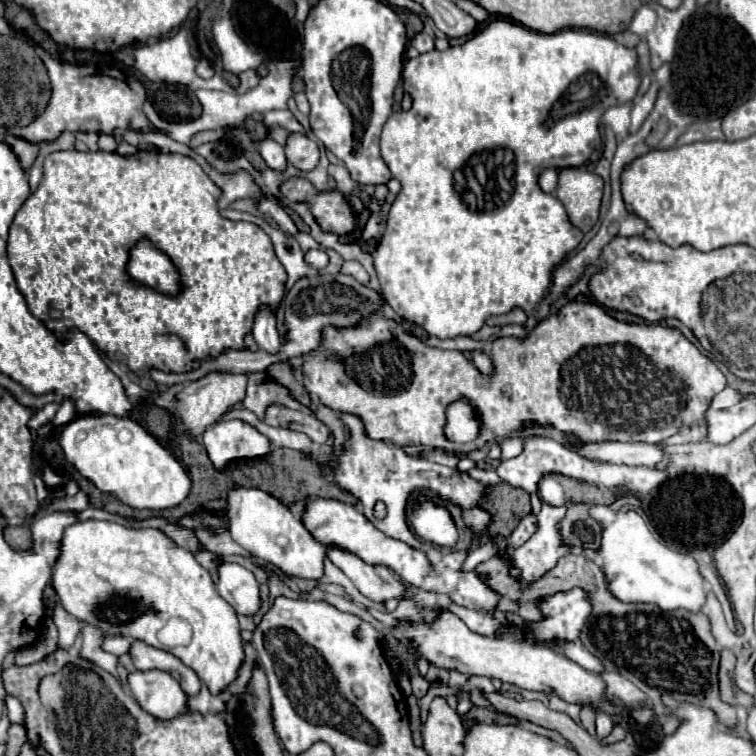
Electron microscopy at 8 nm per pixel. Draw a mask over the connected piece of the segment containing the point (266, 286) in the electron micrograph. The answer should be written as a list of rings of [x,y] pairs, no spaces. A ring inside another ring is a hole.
[[[69,150],[69,152],[53,152],[51,156],[47,156],[45,160],[45,168],[43,168],[43,180],[39,184],[39,188],[35,190],[35,194],[31,194],[25,204],[19,208],[19,212],[13,218],[11,230],[9,230],[9,242],[7,242],[7,254],[9,254],[9,264],[13,268],[17,286],[21,290],[21,294],[25,296],[25,302],[31,310],[33,316],[39,316],[39,320],[43,320],[47,324],[47,328],[51,328],[57,336],[63,336],[67,332],[67,328],[79,328],[83,334],[87,334],[101,350],[107,352],[107,356],[115,362],[123,362],[125,366],[129,366],[131,370],[147,370],[147,368],[163,368],[169,372],[187,372],[187,368],[191,368],[191,364],[199,364],[199,360],[203,360],[203,356],[217,356],[219,352],[227,350],[227,348],[245,348],[245,334],[251,332],[251,324],[253,324],[253,316],[257,312],[259,306],[263,306],[265,302],[269,304],[269,308],[275,312],[283,292],[285,292],[285,268],[281,266],[281,262],[277,260],[275,252],[273,252],[273,244],[269,240],[269,236],[255,224],[249,222],[231,222],[227,218],[223,218],[219,214],[217,208],[217,200],[221,198],[221,188],[203,172],[203,168],[189,156],[183,154],[163,154],[163,152],[145,152],[139,150],[133,156],[119,156],[115,152],[77,152],[77,150]],[[139,238],[149,238],[159,250],[163,250],[177,266],[183,284],[187,286],[187,290],[183,290],[179,296],[171,298],[165,294],[159,294],[151,288],[145,286],[137,286],[127,278],[125,266],[127,266],[127,256],[129,256],[129,248],[139,240]],[[157,336],[177,336],[183,346],[185,352],[175,354],[165,354],[155,338]]]

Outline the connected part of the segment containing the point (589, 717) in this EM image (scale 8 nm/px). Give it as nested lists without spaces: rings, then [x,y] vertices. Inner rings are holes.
[[[583,706],[581,708],[581,724],[583,724],[583,728],[591,734],[591,736],[595,736],[595,714],[597,714],[597,710],[593,708],[593,706]]]

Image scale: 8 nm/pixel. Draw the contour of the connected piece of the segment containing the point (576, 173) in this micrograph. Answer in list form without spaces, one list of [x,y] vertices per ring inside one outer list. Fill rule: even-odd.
[[[585,168],[559,170],[557,198],[563,202],[569,220],[583,232],[589,232],[597,222],[601,196],[603,196],[601,176],[587,172]]]

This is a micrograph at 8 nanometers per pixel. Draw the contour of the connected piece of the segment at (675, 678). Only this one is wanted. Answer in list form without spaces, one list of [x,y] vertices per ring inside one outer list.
[[[495,554],[491,560],[487,560],[487,562],[483,562],[475,568],[475,572],[485,580],[485,584],[499,594],[499,602],[497,602],[497,608],[495,608],[497,612],[511,612],[515,616],[521,616],[525,622],[539,622],[539,620],[543,620],[543,612],[541,612],[541,606],[539,606],[541,600],[545,600],[547,596],[553,596],[557,592],[569,592],[573,588],[581,588],[589,594],[589,602],[591,602],[593,610],[591,610],[591,616],[589,616],[589,626],[581,628],[579,640],[585,646],[585,650],[589,650],[595,658],[599,658],[599,662],[607,670],[615,670],[623,678],[631,680],[637,688],[641,688],[651,698],[651,702],[659,702],[661,696],[667,692],[675,700],[683,700],[683,702],[691,702],[691,704],[697,704],[697,706],[703,706],[703,708],[711,708],[717,714],[719,722],[727,728],[737,726],[739,720],[737,720],[735,708],[719,698],[717,666],[719,666],[719,652],[721,650],[719,650],[715,638],[711,636],[709,620],[707,620],[705,614],[701,614],[701,612],[693,614],[693,612],[687,612],[687,610],[663,612],[655,604],[623,604],[607,592],[607,584],[603,580],[601,568],[597,564],[593,564],[591,560],[587,560],[583,554],[563,556],[559,560],[559,564],[551,572],[547,572],[547,576],[543,576],[543,580],[537,580],[529,588],[525,588],[525,584],[519,584],[517,580],[513,580],[509,576],[511,566],[513,566],[513,562],[509,564],[509,560]]]

